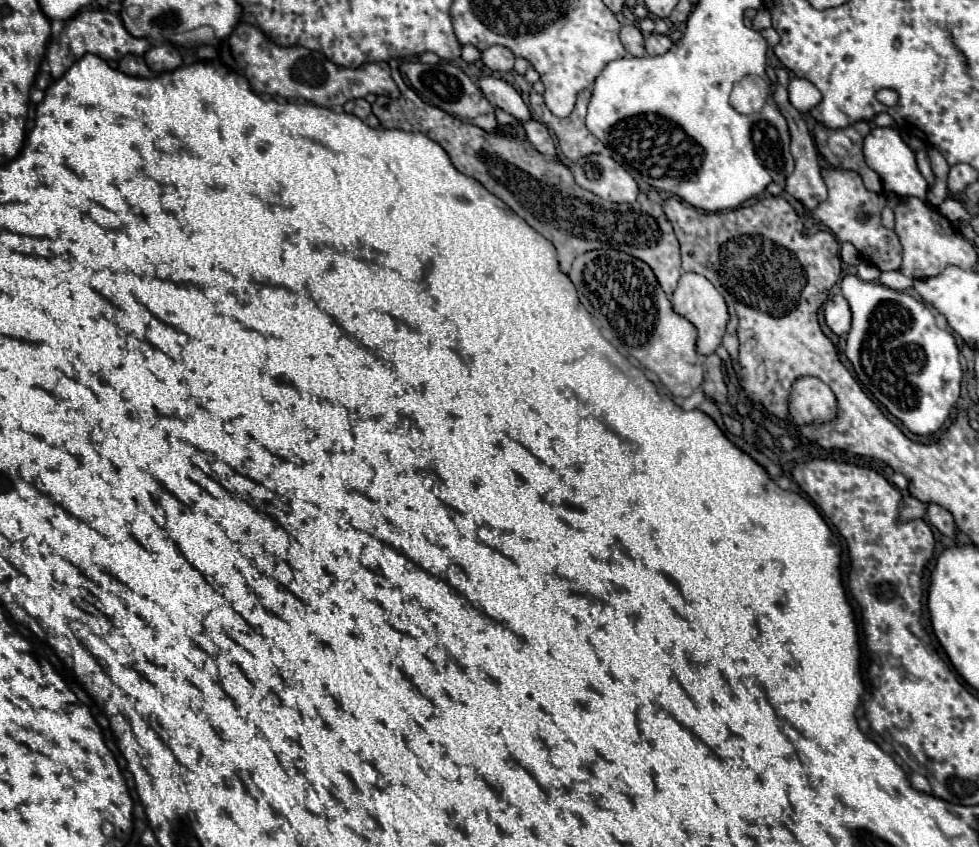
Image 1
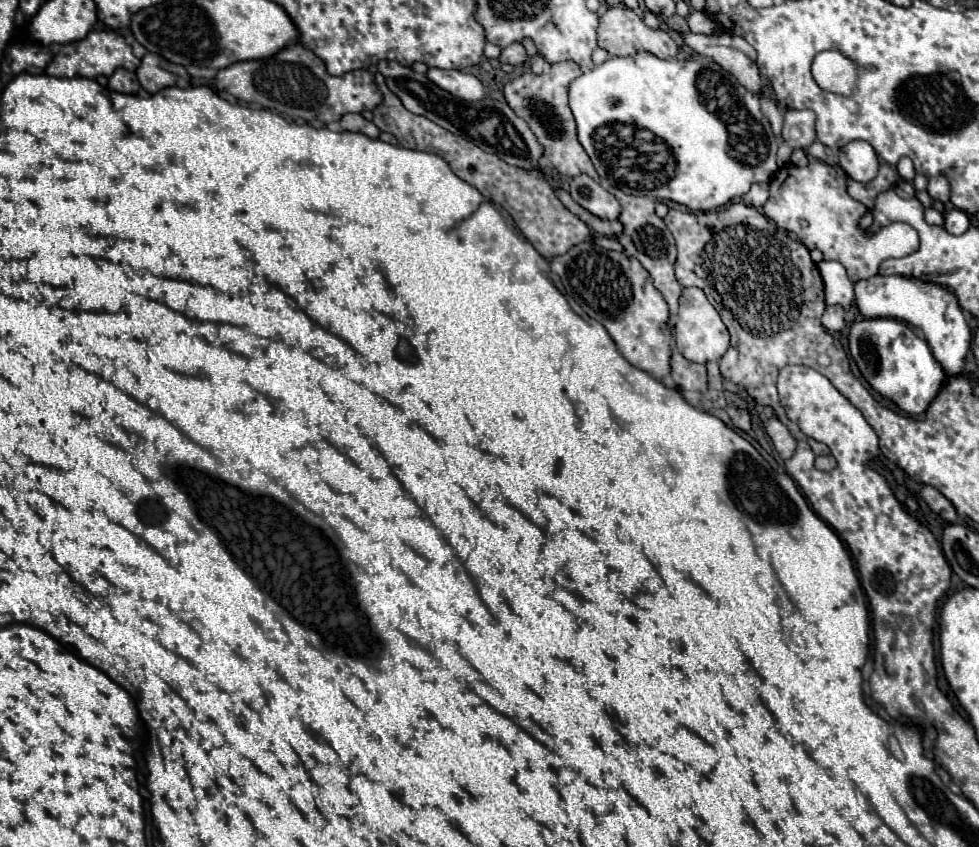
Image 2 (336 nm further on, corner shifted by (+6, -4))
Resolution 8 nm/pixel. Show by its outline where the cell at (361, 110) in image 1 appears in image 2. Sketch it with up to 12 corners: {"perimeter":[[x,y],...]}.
{"perimeter":[[345,114],[339,120],[343,130],[369,138],[379,136],[379,128],[361,114]]}

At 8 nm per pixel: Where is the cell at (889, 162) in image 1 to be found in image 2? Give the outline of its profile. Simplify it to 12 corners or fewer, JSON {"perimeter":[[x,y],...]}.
{"perimeter":[[849,142],[839,164],[857,182],[873,180],[879,170],[873,146]]}

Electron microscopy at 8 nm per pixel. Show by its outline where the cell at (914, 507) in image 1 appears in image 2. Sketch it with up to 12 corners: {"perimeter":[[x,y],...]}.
{"perimeter":[[923,486],[921,498],[943,520],[955,522],[957,512],[941,492]]}

